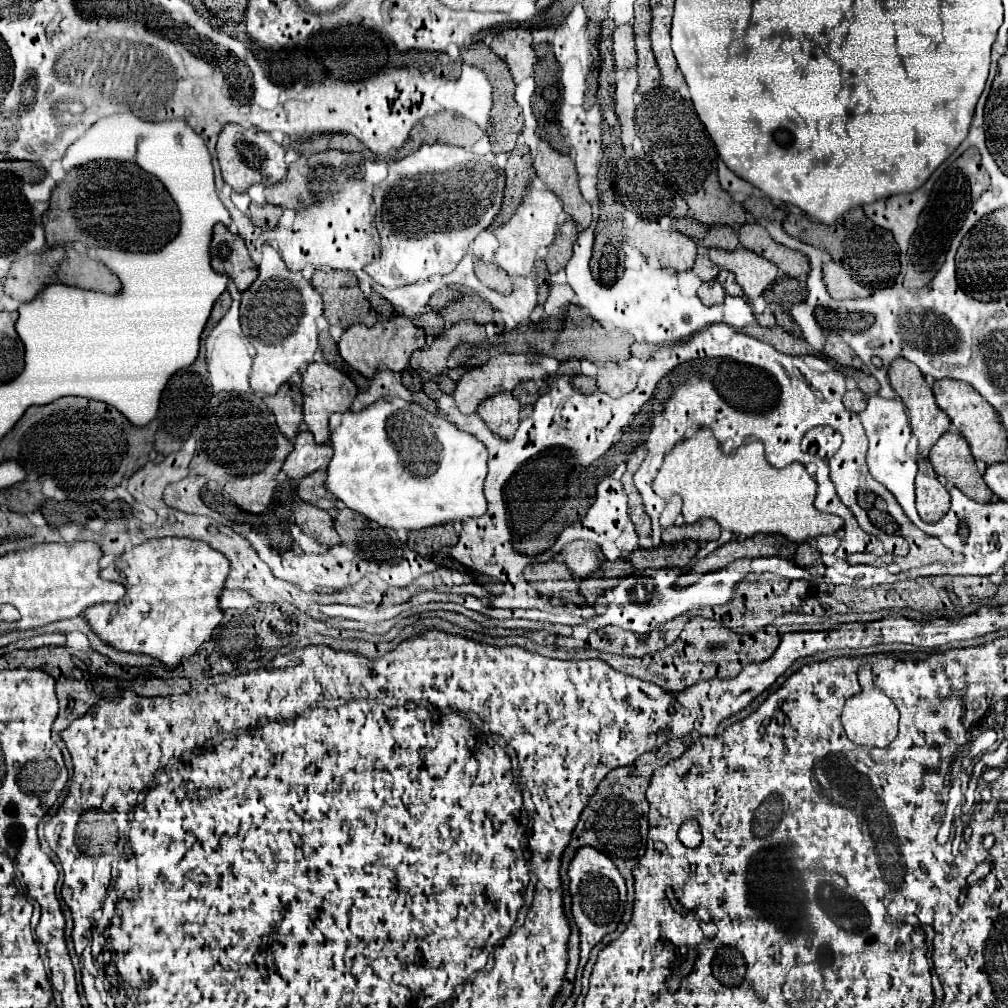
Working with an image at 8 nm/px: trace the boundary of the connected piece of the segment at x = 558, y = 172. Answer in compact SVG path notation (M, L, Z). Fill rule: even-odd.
M543 142L533 166L537 176L561 198L565 212L579 224L579 228L587 228L591 222L591 206L579 192L575 162L567 154L553 150L549 142Z

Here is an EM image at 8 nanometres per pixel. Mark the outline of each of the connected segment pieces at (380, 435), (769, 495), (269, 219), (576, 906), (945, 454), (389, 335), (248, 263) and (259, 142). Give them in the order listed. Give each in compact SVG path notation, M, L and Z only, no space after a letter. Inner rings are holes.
M385 396L361 412L347 410L331 414L329 430L333 458L327 466L325 488L347 508L357 510L363 516L377 520L377 524L393 530L421 530L443 522L485 514L487 502L483 496L483 480L487 476L487 448L469 432L435 418L419 404Z
M699 428L691 438L685 438L673 446L665 454L665 460L659 468L657 478L653 480L653 490L663 498L669 500L673 494L683 496L683 518L687 524L693 524L699 518L713 518L721 524L723 530L753 536L757 532L777 532L783 534L791 542L805 542L807 538L815 538L819 534L835 534L843 524L839 516L819 512L813 506L817 484L809 476L803 464L793 462L787 468L773 468L763 456L763 444L759 440L751 440L737 448L731 454L721 452L721 444L715 440L709 428Z
M251 204L249 208L249 216L253 220L253 224L257 226L275 226L281 218L281 206L275 206L275 204Z
M583 846L575 852L569 868L567 868L567 876L569 876L569 892L571 892L571 912L579 930L579 938L581 938L581 960L579 960L579 968L577 968L577 978L581 978L581 972L589 960L589 952L591 948L611 930L615 930L617 922L621 920L621 914L625 910L625 880L623 876L617 872L613 860L609 856L605 856L603 852L591 848L591 846Z
M947 430L931 448L929 460L939 476L977 502L989 502L993 492L983 482L967 440L957 430Z
M353 324L349 326L341 340L339 340L339 354L343 356L343 360L353 366L355 370L363 372L367 378L371 378L375 374L375 370L395 370L401 372L409 366L409 356L413 350L423 348L425 346L425 332L413 324L409 326L395 326L395 324L379 324L379 326L371 326L367 328L365 324Z
M223 224L213 228L211 266L215 272L227 274L239 292L247 290L257 278L257 266L247 252L245 240L239 234L231 234Z
M225 124L223 130L219 132L217 160L221 166L223 180L235 192L243 192L255 182L263 182L263 184L279 182L287 172L287 164L283 160L283 154L285 154L285 150L281 148L281 144L277 144L269 134L265 134L261 130L243 128L239 124Z

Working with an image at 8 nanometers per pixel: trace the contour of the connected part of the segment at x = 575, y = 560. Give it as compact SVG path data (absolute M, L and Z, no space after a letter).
M575 540L571 546L563 548L559 554L561 554L561 560L565 562L565 566L577 578L591 576L601 566L601 562L605 560L601 548L597 544L585 542L585 540Z

